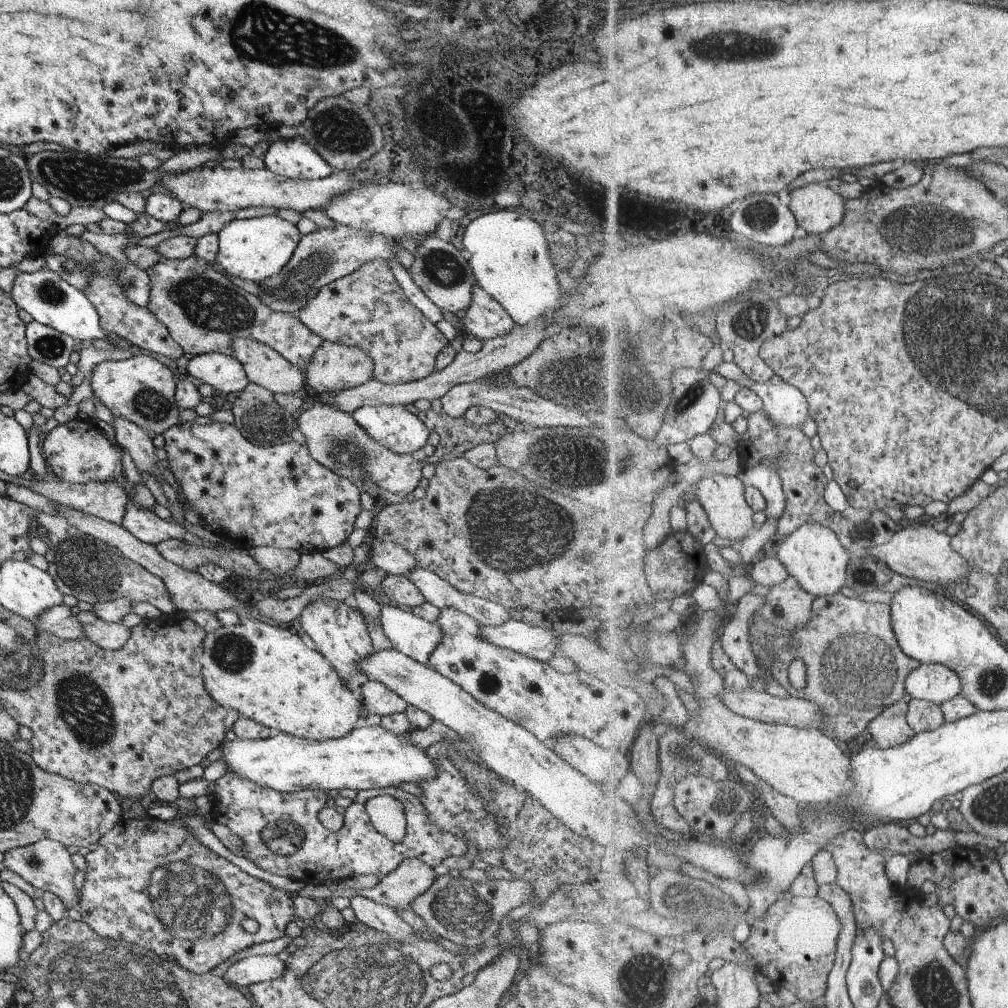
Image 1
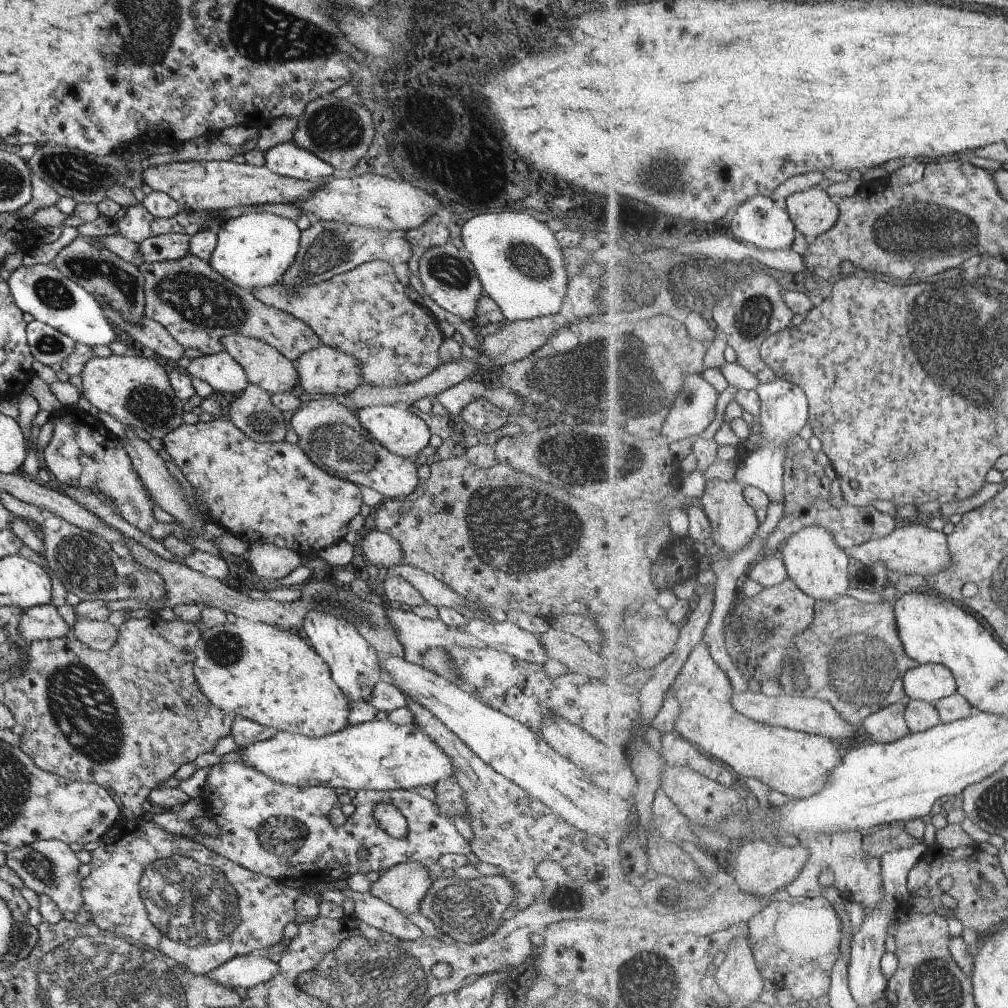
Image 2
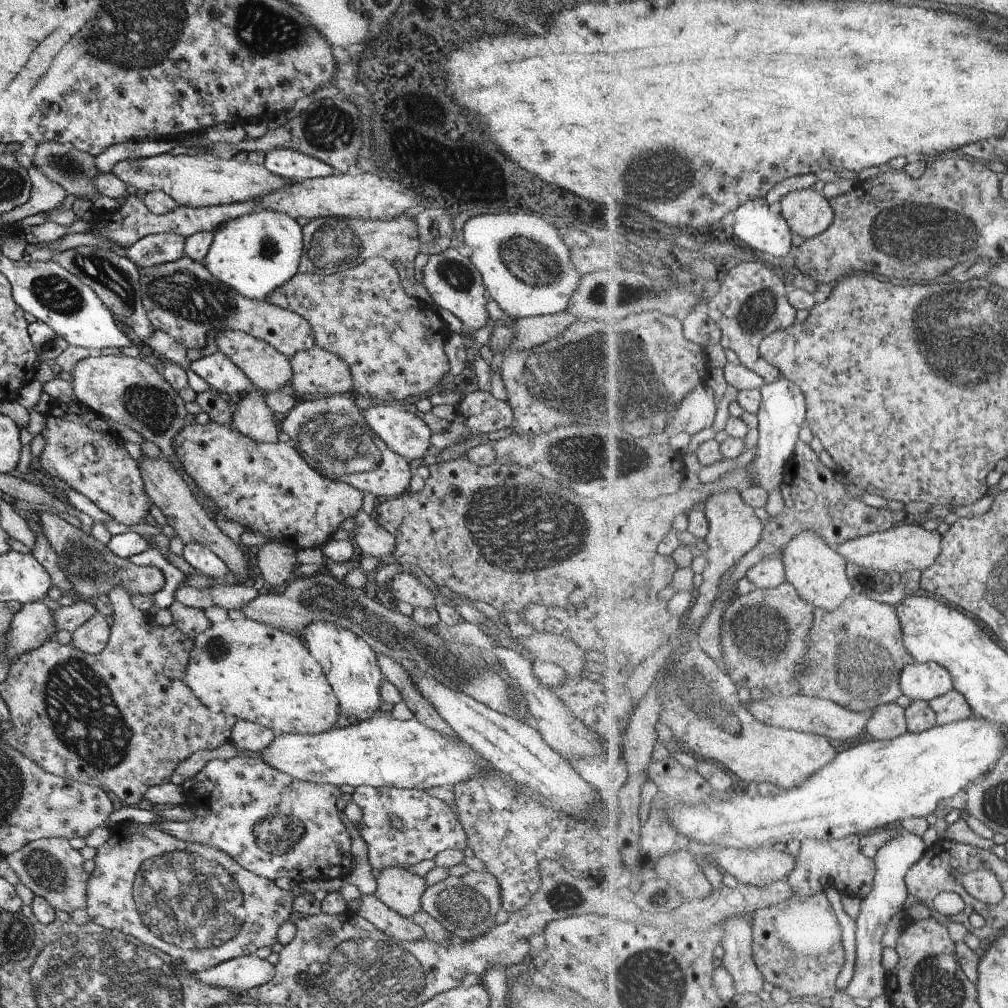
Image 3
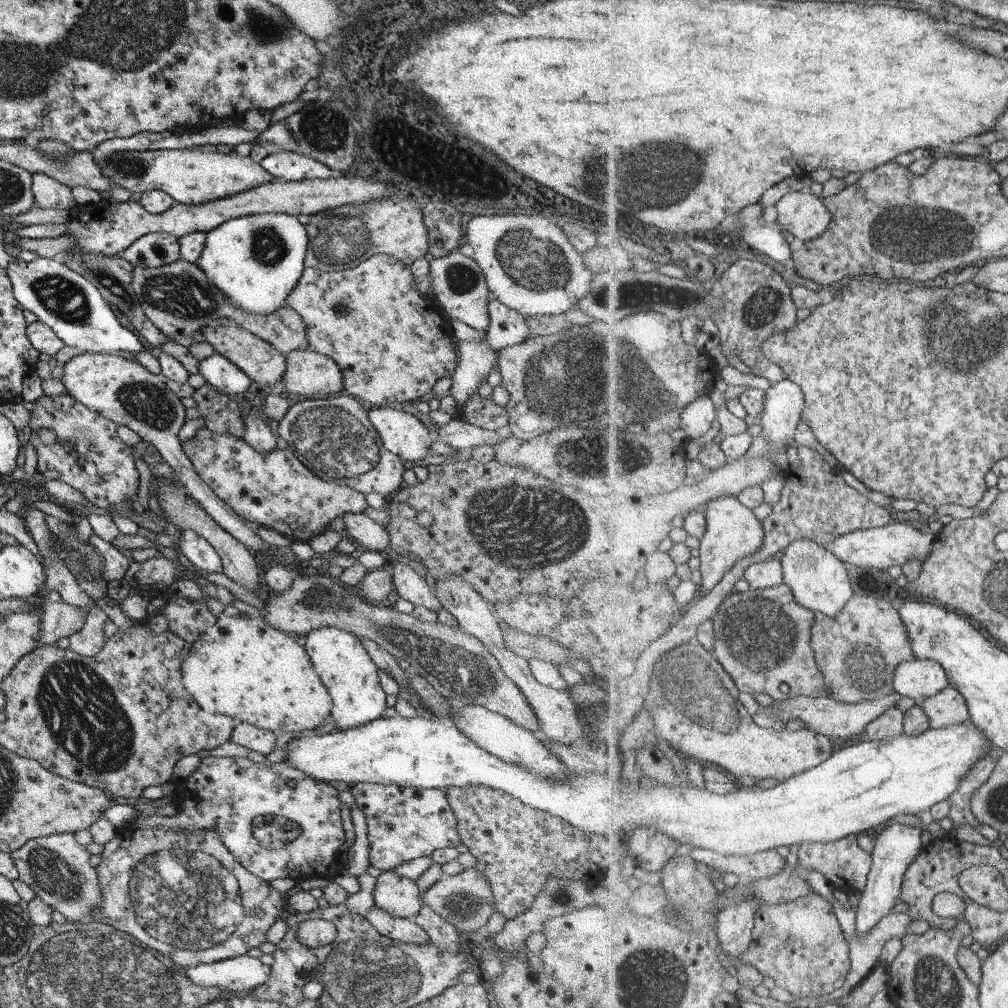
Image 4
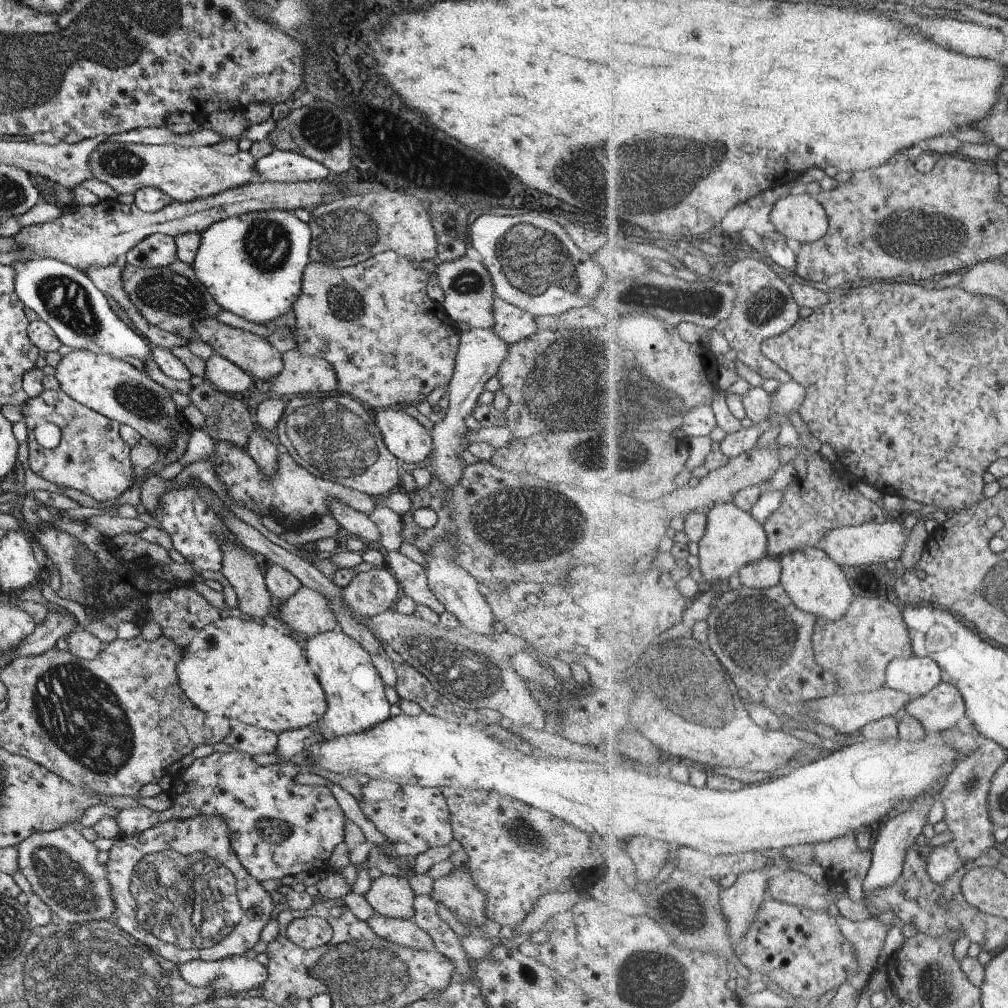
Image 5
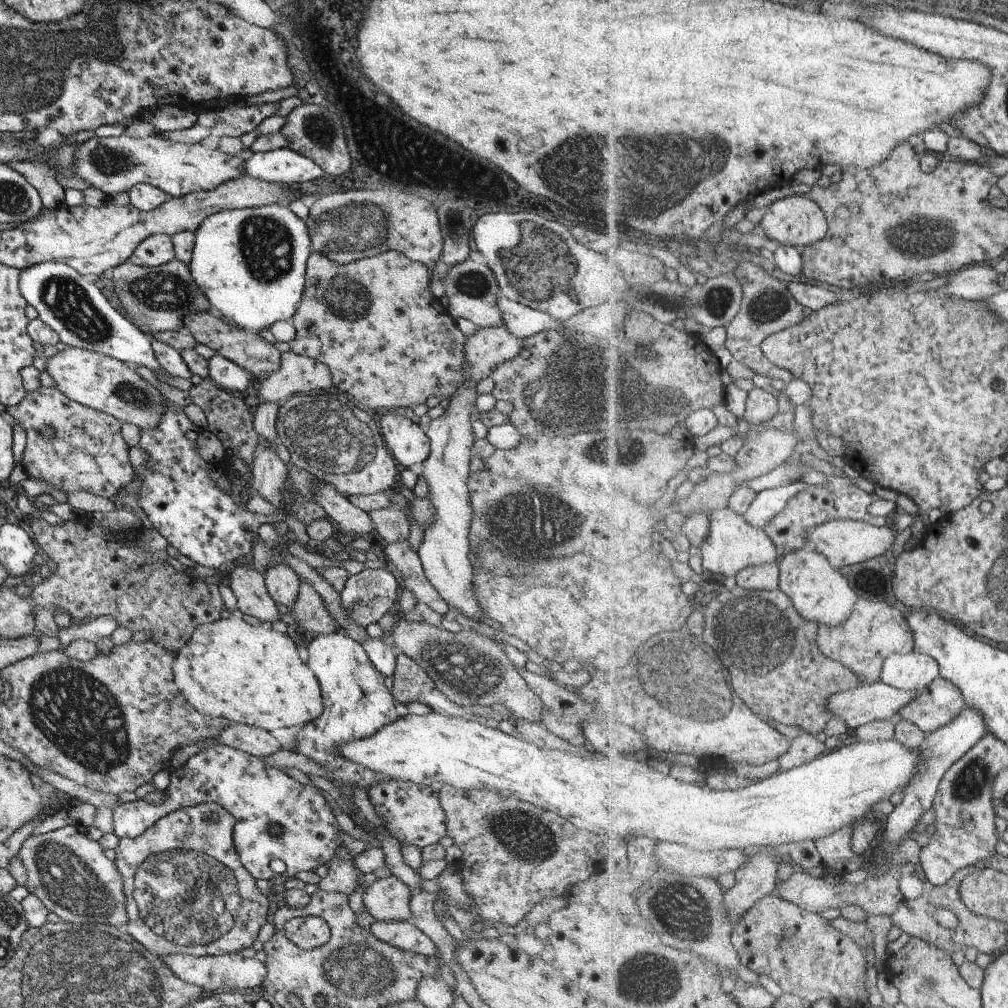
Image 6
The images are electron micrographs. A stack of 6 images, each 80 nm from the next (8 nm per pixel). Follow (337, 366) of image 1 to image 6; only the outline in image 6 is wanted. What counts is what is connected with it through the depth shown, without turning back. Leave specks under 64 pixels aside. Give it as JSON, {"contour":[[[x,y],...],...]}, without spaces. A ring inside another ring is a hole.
{"contour":[[[289,350],[280,353],[279,368],[255,380],[253,392],[265,401],[283,403],[290,396],[332,389],[330,372],[325,364]]]}

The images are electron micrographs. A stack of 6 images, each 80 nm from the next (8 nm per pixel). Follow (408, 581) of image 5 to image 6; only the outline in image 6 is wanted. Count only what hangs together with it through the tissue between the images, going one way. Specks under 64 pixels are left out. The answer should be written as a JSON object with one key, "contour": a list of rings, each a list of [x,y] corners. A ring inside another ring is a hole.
{"contour":[[[407,541],[385,545],[381,552],[392,571],[395,572],[401,587],[407,588],[417,602],[425,604],[437,614],[449,610],[447,603],[427,582],[416,552],[407,547]]]}

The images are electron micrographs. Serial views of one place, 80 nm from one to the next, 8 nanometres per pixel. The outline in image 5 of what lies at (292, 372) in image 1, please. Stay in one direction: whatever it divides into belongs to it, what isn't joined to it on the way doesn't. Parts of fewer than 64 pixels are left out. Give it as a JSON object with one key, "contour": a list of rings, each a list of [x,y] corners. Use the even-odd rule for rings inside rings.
{"contour":[[[211,316],[195,320],[191,328],[197,334],[198,340],[208,344],[214,353],[241,368],[252,380],[270,381],[271,378],[275,378],[281,372],[283,367],[282,354],[263,337],[251,334],[251,332],[245,332],[245,330],[240,330],[239,328],[225,326],[225,324]]]}

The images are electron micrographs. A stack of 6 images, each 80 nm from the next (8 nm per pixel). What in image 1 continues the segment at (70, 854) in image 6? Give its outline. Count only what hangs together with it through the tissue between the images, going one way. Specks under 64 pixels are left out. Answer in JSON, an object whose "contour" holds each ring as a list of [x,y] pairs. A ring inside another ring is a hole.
{"contour":[[[43,839],[24,847],[15,847],[2,853],[2,864],[8,871],[19,875],[28,882],[38,893],[52,892],[62,900],[65,908],[77,904],[77,896],[73,887],[75,869],[71,864],[67,850],[62,844],[51,839]]]}

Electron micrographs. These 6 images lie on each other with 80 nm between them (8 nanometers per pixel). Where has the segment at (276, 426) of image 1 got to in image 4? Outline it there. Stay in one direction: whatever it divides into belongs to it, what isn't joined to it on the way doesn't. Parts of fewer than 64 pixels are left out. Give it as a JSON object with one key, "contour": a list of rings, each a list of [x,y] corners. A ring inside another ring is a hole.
{"contour":[[[254,406],[248,414],[243,415],[243,442],[249,444],[258,453],[271,452],[276,448],[276,439],[267,421]]]}

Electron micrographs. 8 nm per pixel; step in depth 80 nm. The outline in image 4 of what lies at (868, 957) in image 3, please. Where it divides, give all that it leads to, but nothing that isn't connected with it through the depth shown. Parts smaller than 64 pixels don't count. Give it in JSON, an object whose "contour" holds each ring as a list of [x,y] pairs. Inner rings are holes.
{"contour":[[[893,821],[879,834],[872,853],[874,864],[869,874],[867,887],[865,891],[861,892],[860,905],[857,908],[856,932],[859,932],[861,936],[869,934],[895,908],[895,904],[901,896],[905,872],[925,848],[923,840],[921,840],[922,831],[921,826],[918,828]]]}

